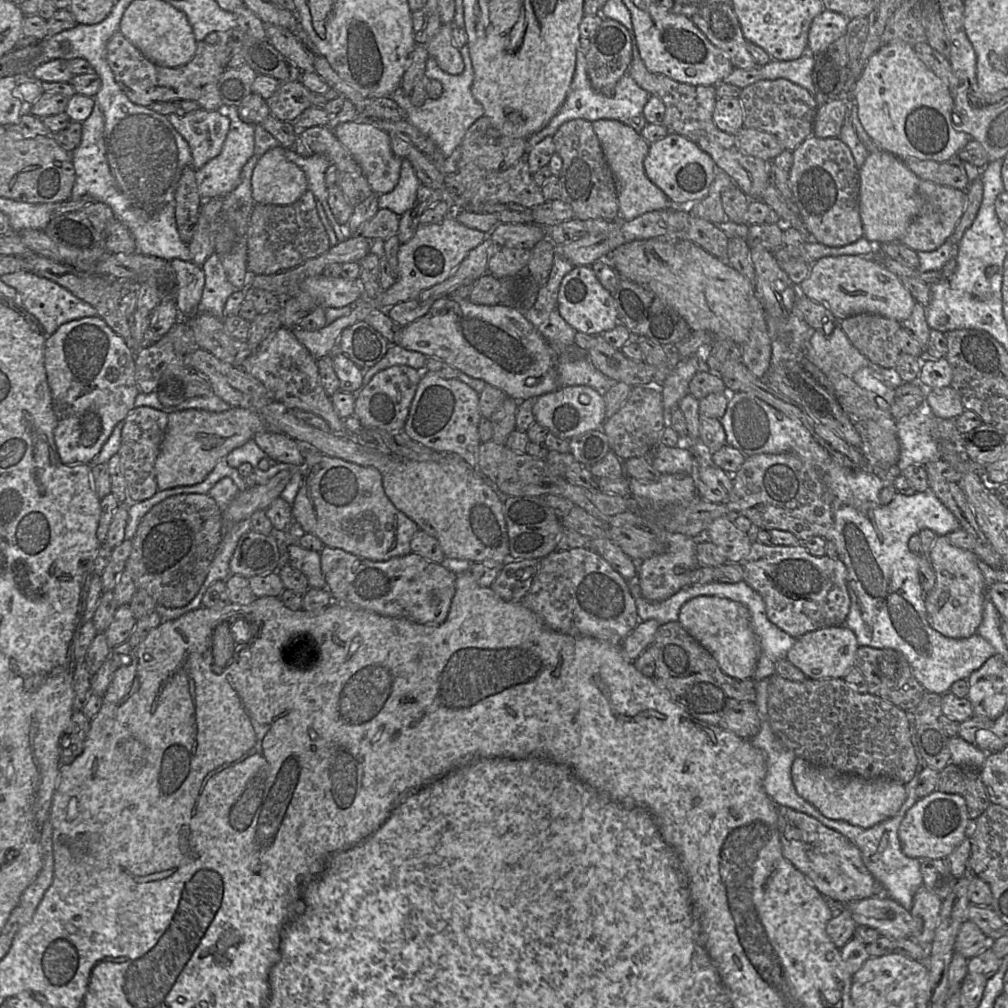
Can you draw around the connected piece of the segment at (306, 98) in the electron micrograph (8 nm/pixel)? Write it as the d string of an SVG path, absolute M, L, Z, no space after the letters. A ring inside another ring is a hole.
M300 81L280 82L275 94L266 102L272 116L293 123L305 109L311 107L310 94Z

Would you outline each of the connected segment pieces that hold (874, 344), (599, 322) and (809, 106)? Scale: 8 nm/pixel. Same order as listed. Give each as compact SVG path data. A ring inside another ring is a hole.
M862 313L847 317L839 324L853 346L871 362L894 370L902 353L896 333L903 323L877 314Z
M575 266L563 278L558 293L558 311L577 332L591 336L612 330L619 323L613 295L602 286L590 266Z
M760 80L743 88L738 99L742 106L744 127L773 134L785 150L794 150L813 135L818 108L816 99L805 88L789 80Z

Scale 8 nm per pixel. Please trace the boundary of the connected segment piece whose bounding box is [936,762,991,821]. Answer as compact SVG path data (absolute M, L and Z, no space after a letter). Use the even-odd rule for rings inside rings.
M950 762L939 773L936 788L940 792L962 796L970 821L975 821L991 803L978 768L960 767Z

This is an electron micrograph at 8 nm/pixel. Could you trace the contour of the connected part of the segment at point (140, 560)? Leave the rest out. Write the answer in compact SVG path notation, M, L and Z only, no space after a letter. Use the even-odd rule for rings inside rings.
M208 494L173 495L153 506L142 518L132 539L132 550L124 570L132 577L137 590L145 590L156 605L180 608L190 603L206 579L222 539L222 511Z

